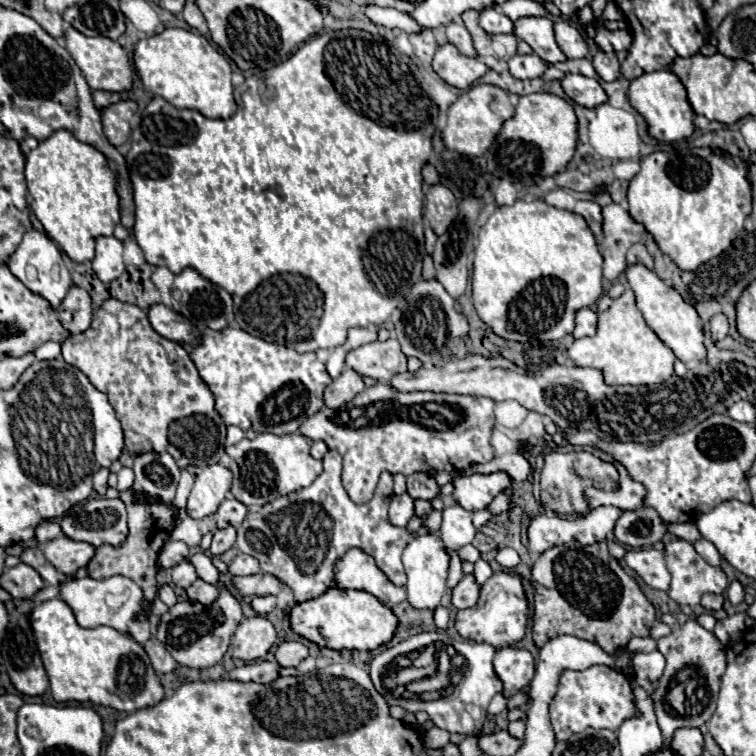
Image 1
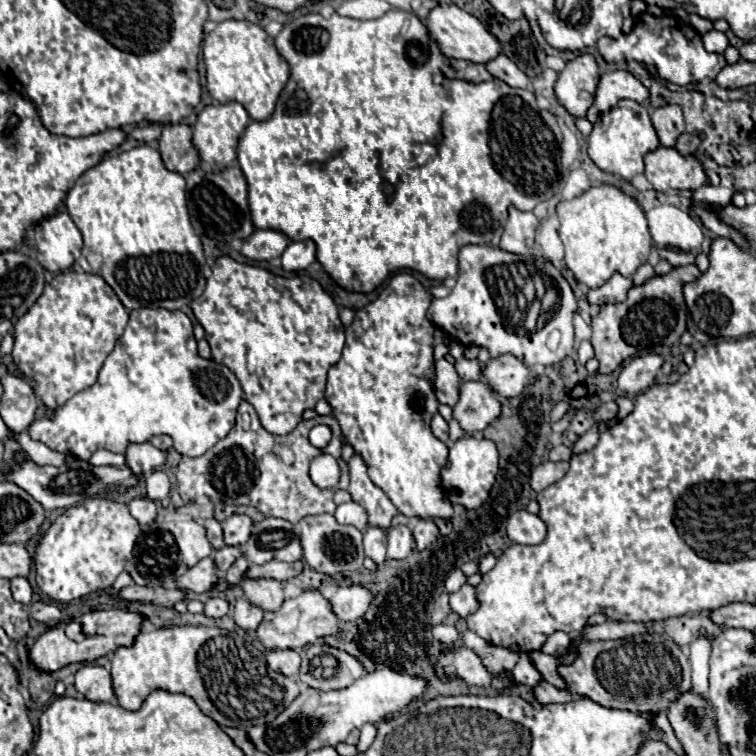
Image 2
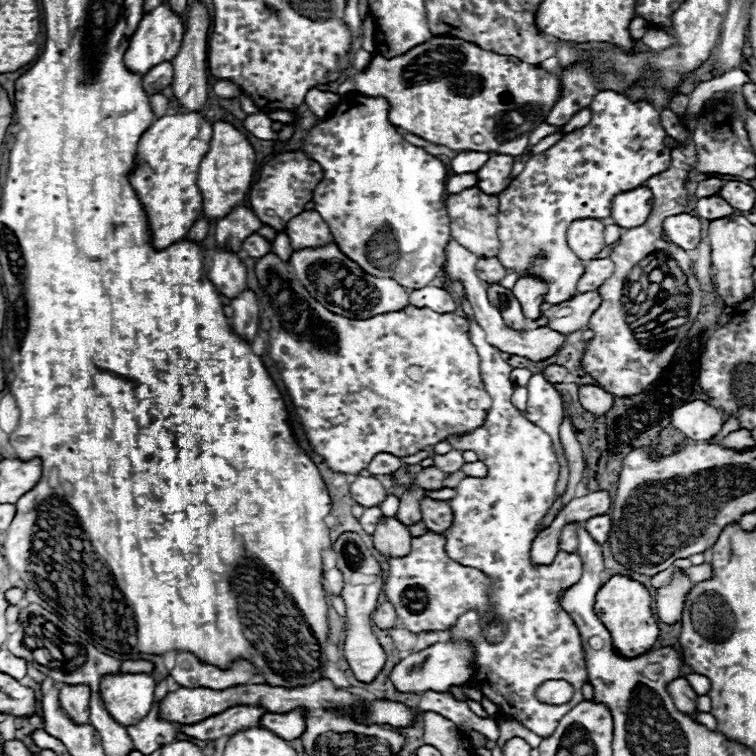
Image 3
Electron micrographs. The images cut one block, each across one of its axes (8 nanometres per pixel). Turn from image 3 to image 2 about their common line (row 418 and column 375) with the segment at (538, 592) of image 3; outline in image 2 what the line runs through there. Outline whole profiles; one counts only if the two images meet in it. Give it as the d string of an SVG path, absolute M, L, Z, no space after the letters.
M354 454L348 464L350 464L348 492L352 500L366 510L370 526L390 530L392 518L398 514L398 508L390 502L390 498L378 486L374 486L374 482L368 476L362 456Z

